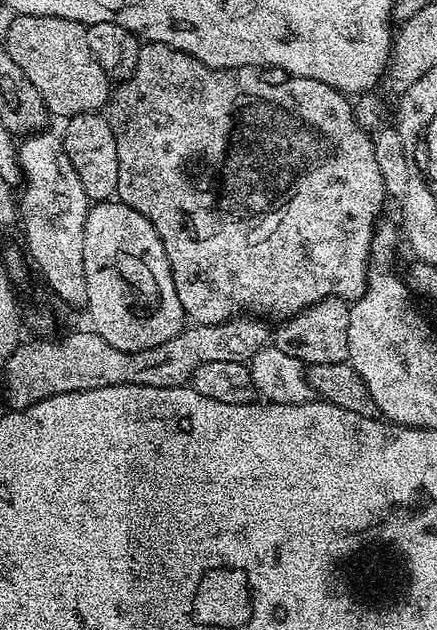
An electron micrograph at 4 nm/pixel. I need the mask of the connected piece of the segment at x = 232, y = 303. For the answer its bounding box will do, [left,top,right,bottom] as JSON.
[107,42,387,326]

